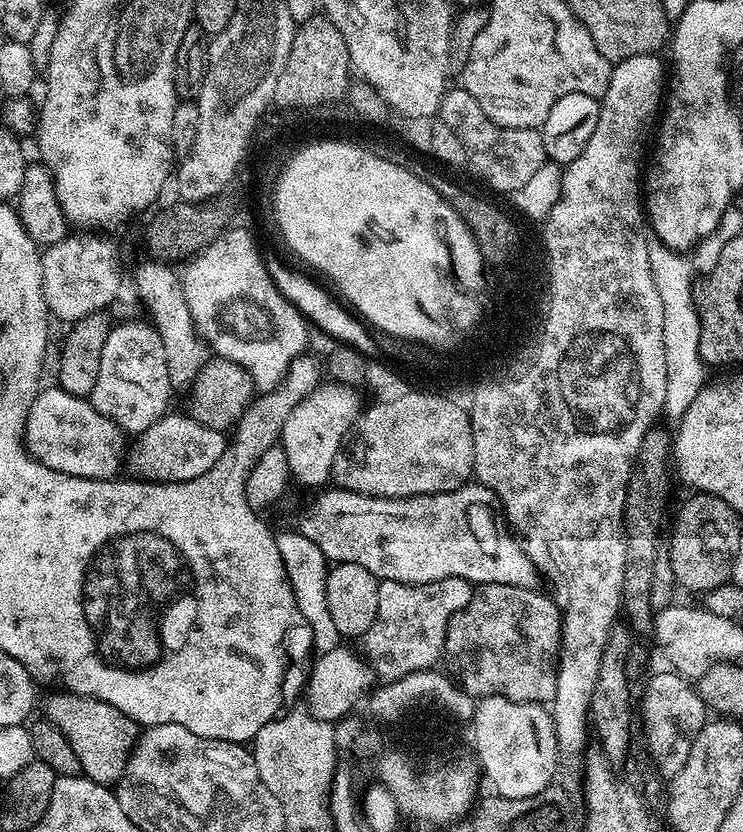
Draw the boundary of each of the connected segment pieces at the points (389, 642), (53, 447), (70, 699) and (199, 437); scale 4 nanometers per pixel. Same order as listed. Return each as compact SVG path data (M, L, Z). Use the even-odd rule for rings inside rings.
M450 578L429 584L403 584L393 580L381 580L377 586L377 612L373 624L362 637L367 659L377 677L385 676L391 682L411 672L426 672L435 669L441 663L445 632L450 618L464 608L472 596L473 585L464 580Z
M44 386L28 407L22 439L28 455L36 463L67 476L100 480L115 477L119 473L116 471L122 468L120 436L121 429L99 416L85 397L72 396L59 386Z
M59 690L53 696L48 696L44 700L43 719L49 724L53 724L58 730L62 730L62 734L66 738L66 742L70 742L70 746L74 746L74 754L78 754L78 762L80 763L81 773L88 777L94 783L112 786L120 779L120 773L124 771L125 759L136 742L138 735L138 725L136 721L129 716L122 716L120 712L102 702L94 700L91 696L78 696L74 692L67 690Z
M161 415L145 432L133 439L136 441L133 442L132 449L126 452L126 468L132 471L129 473L133 477L144 482L177 484L206 474L206 470L210 470L210 466L214 466L214 462L222 458L222 454L228 449L229 437L219 428L205 428L191 417L184 416Z

